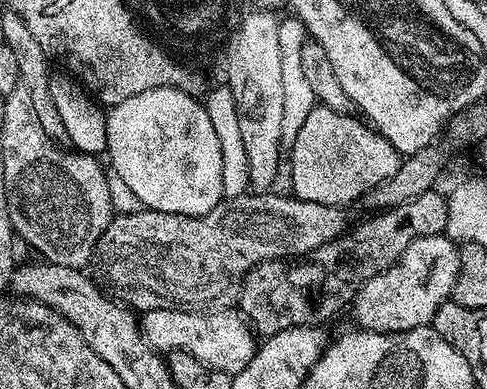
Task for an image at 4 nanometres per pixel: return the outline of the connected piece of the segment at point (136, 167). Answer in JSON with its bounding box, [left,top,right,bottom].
[106,87,224,217]

